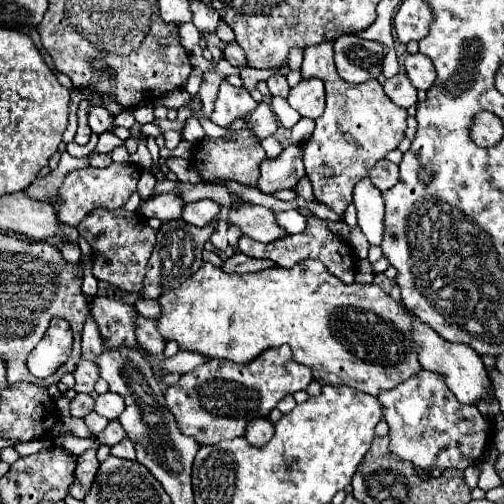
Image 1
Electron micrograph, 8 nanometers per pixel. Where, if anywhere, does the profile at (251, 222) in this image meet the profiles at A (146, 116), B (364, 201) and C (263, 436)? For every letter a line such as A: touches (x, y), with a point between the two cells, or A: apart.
A: apart
B: apart
C: apart

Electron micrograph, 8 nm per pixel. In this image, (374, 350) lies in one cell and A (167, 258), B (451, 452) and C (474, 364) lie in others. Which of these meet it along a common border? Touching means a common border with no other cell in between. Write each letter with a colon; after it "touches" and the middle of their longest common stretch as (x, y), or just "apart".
A: touches (181, 282)
B: touches (398, 383)
C: touches (414, 341)

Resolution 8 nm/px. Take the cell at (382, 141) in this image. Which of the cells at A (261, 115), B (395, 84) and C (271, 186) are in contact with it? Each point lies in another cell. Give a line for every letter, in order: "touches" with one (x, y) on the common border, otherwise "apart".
A: apart
B: touches (390, 99)
C: touches (302, 161)

